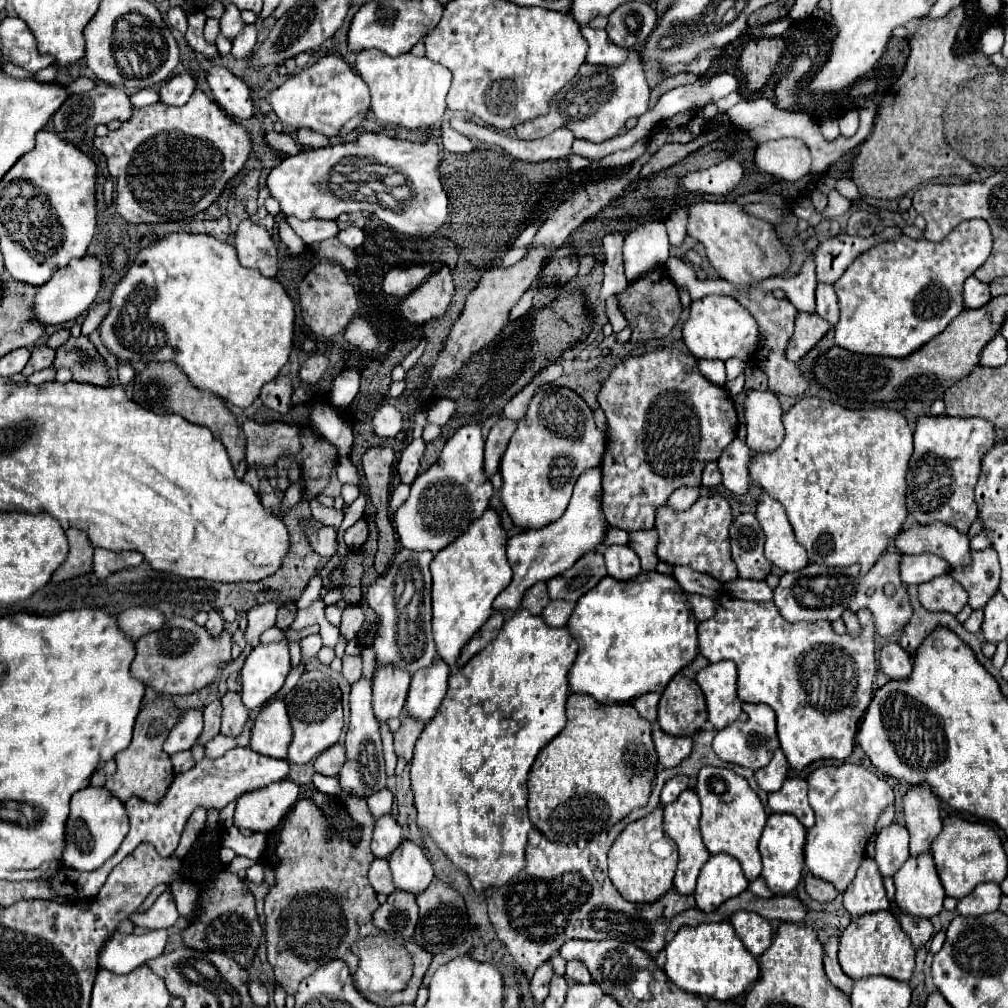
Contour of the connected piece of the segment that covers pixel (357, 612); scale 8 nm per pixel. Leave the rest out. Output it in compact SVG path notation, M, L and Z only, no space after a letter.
M349 605L345 611L343 611L343 621L341 621L341 635L351 641L357 637L359 629L363 625L363 611L359 605Z

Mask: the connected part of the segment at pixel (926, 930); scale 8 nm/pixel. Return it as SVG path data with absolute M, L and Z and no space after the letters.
M901 911L899 913L899 923L909 933L915 949L921 947L921 945L925 945L931 939L931 935L933 935L933 925L925 917L919 917L917 919L917 917L911 917L905 911Z

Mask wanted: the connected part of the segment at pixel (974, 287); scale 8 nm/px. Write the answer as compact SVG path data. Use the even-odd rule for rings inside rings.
M973 275L965 281L965 301L967 301L967 309L977 309L983 307L991 301L991 291L987 283L977 281Z

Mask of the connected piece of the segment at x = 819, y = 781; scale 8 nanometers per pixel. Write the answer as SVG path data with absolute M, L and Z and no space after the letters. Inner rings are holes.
M843 763L839 767L833 767L833 765L819 767L809 775L807 783L809 783L809 803L815 811L815 825L807 831L805 865L815 877L831 881L843 893L855 877L855 871L857 871L857 867L863 859L863 853L865 853L865 845L875 831L877 817L881 815L881 811L887 805L893 805L895 795L883 777L871 773L869 769L865 769L861 765L851 765L851 763Z

